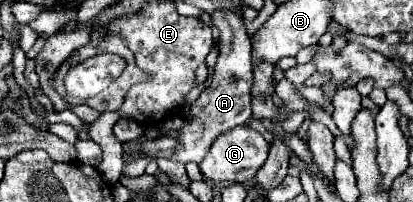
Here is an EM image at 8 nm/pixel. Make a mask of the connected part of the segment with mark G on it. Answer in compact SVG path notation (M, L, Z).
M245 124L219 136L213 142L211 150L207 152L205 160L199 164L199 170L207 180L213 180L213 182L247 182L263 166L263 162L267 160L267 154L269 154L267 140L257 130Z

